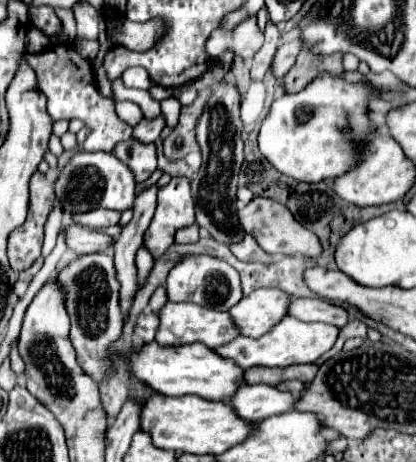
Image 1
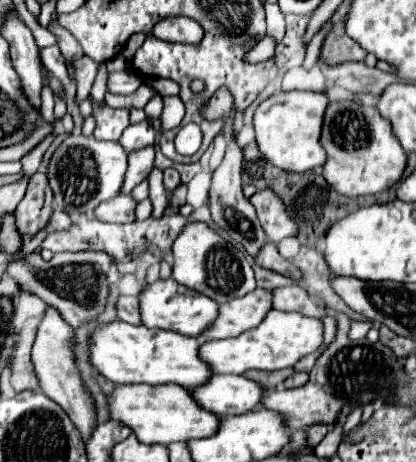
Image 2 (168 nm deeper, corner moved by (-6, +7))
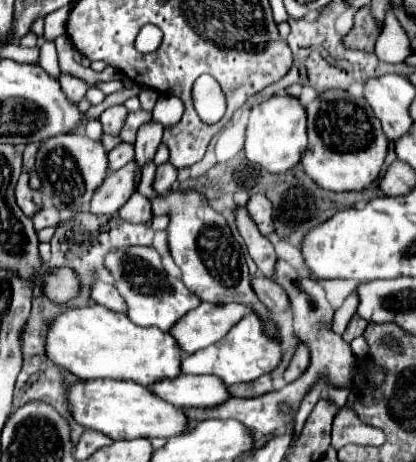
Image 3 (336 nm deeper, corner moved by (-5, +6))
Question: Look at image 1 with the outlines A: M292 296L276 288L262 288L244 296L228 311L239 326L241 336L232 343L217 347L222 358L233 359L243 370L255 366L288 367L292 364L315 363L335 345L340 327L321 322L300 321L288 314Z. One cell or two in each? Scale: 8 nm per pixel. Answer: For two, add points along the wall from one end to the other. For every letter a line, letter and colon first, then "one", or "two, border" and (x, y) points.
A: two, border (288, 314), (267, 332), (258, 337), (241, 335)

